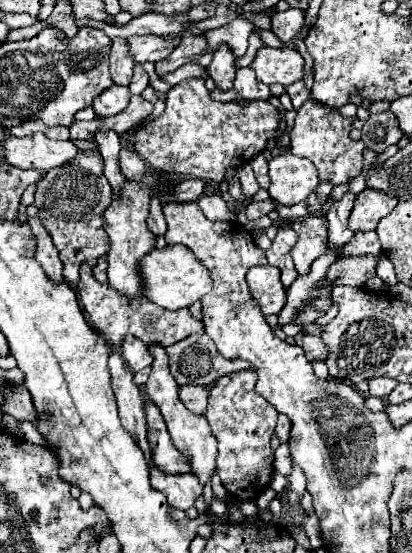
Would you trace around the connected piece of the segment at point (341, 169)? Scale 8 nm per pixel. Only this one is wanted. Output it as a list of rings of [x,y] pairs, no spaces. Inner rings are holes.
[[[307,100],[299,108],[295,128],[291,130],[291,154],[309,158],[319,172],[319,182],[331,182],[333,186],[347,184],[363,172],[363,150],[366,147],[363,141],[349,138],[351,122],[351,118],[343,118],[335,108]]]

